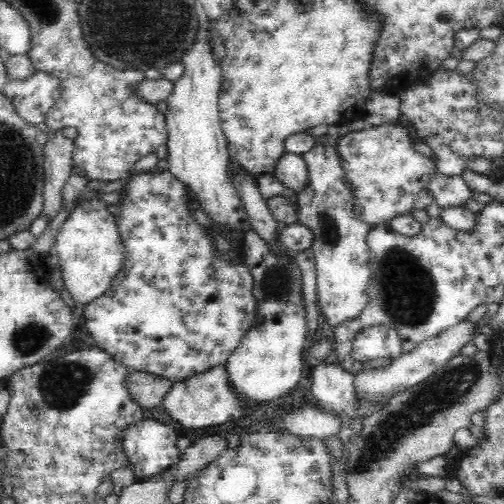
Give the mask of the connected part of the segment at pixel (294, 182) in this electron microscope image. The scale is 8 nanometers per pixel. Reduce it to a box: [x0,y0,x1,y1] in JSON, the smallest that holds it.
[274,152,308,195]

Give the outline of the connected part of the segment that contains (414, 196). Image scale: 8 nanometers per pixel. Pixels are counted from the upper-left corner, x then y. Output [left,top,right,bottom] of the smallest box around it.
[335,123,436,227]

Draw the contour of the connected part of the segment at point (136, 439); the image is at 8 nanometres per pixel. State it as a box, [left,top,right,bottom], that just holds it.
[124,419,183,483]

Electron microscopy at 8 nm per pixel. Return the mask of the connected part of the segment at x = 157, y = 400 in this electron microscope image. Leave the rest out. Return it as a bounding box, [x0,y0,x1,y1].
[124,370,171,410]

